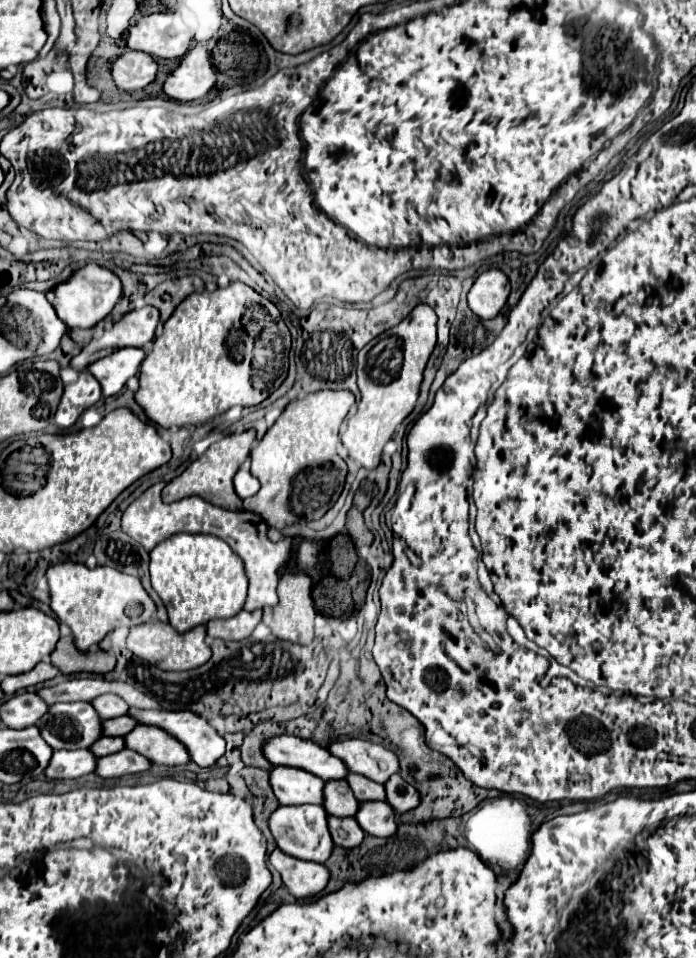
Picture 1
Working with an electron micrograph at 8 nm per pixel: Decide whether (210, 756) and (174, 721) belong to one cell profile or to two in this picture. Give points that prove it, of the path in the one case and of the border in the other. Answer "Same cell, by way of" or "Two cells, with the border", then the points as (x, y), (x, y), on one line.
Same cell, by way of (192, 740)

